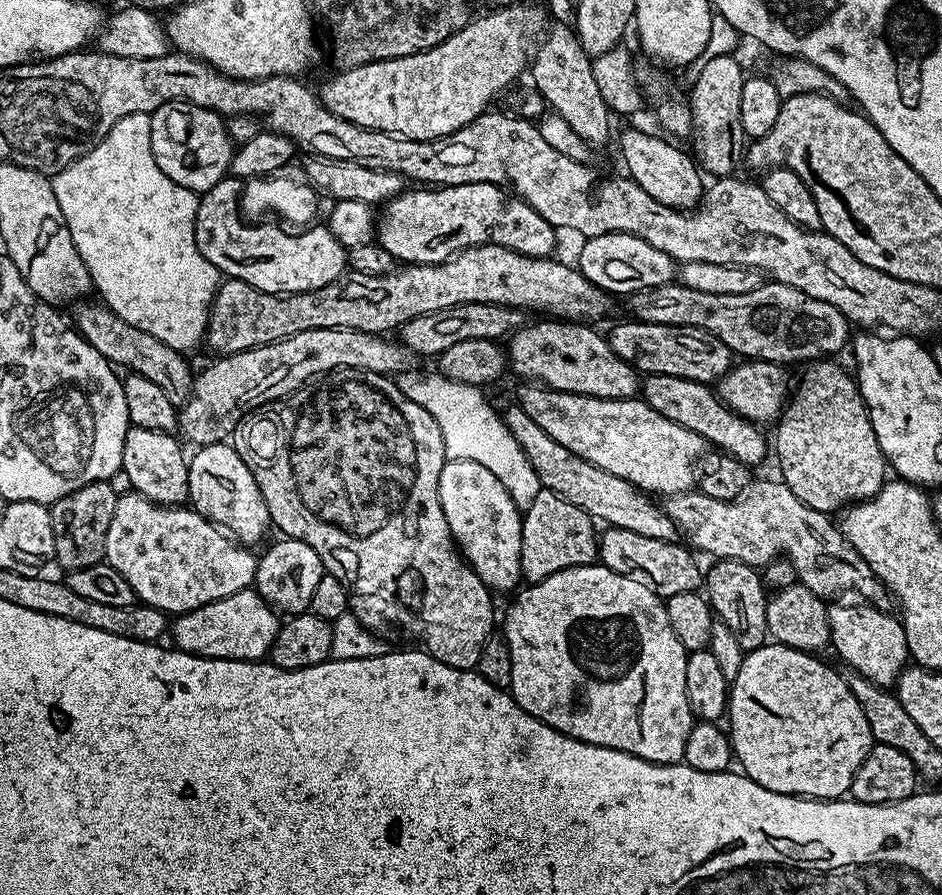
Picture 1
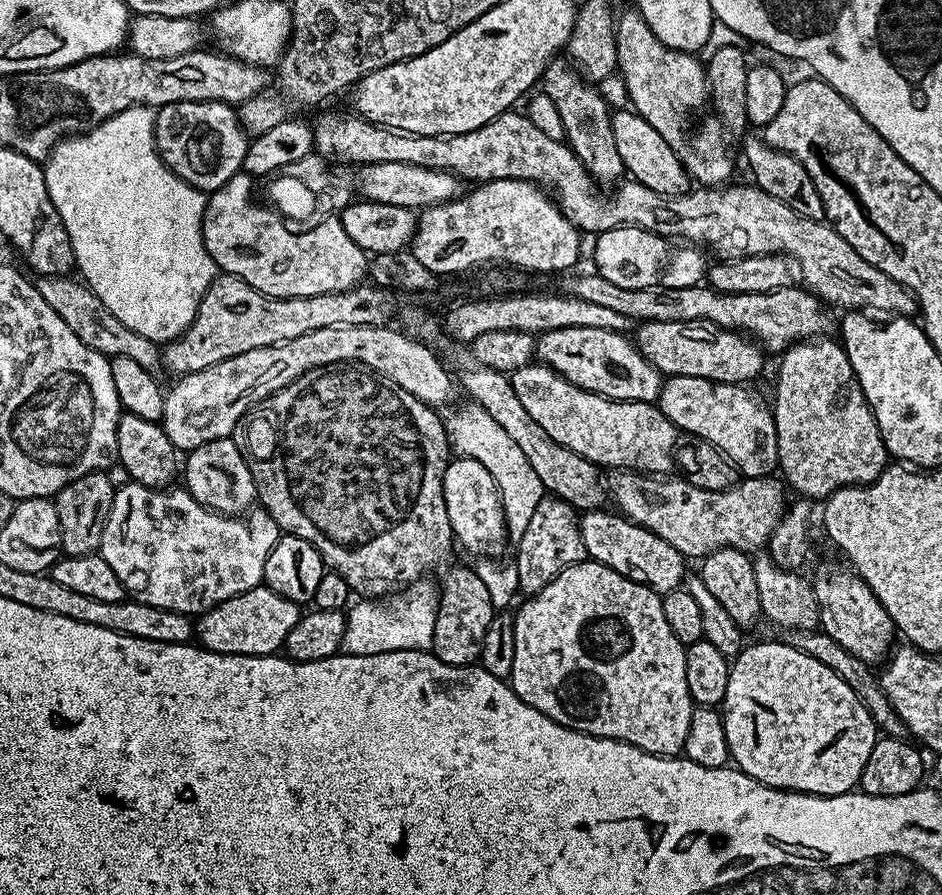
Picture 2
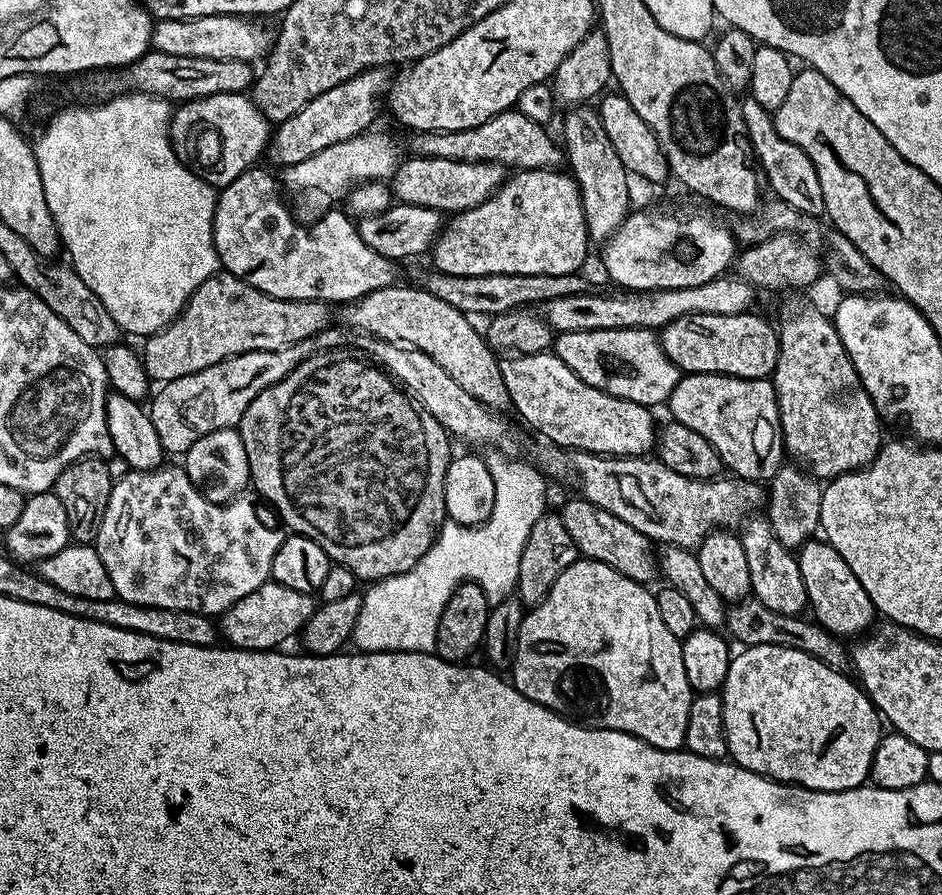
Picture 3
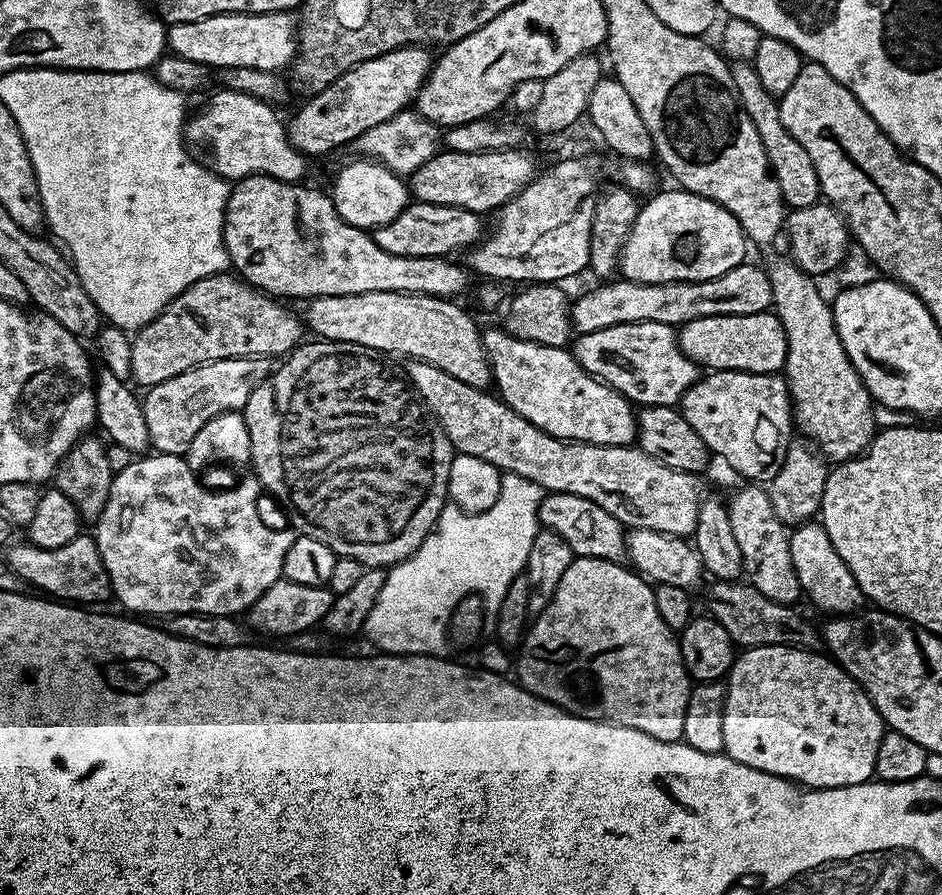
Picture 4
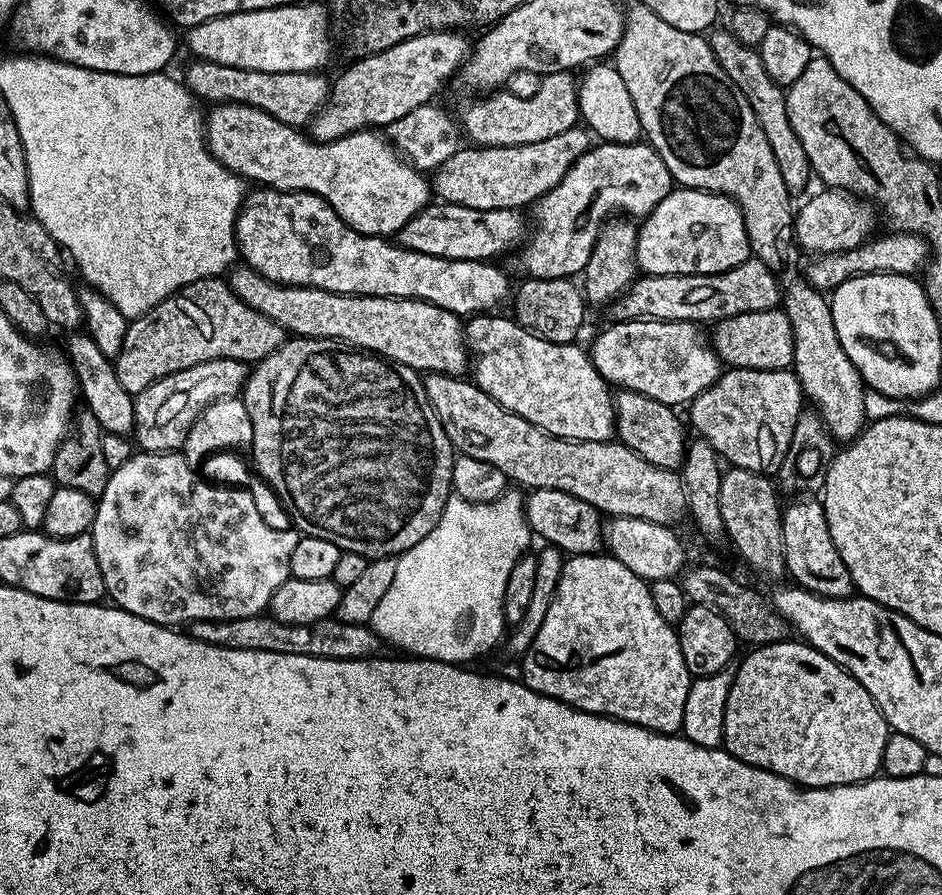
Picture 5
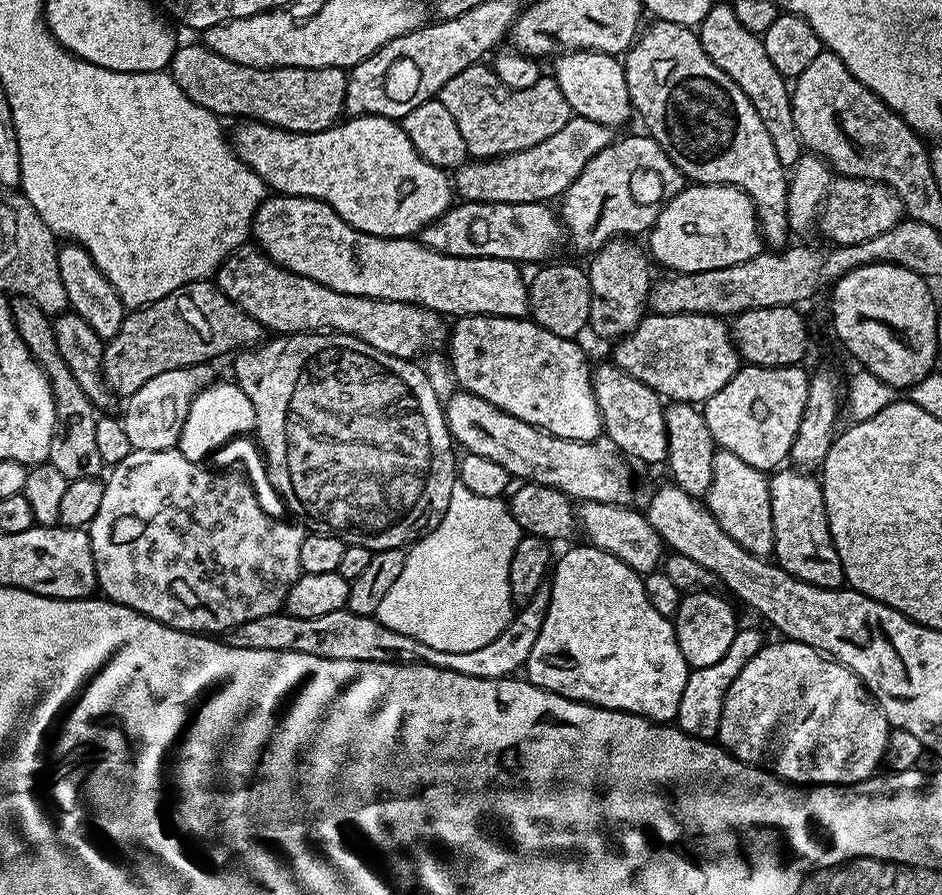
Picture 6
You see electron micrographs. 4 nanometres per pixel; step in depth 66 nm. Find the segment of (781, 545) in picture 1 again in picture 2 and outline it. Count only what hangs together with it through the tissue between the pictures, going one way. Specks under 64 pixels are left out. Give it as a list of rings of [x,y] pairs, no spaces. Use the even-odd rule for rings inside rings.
[[[616,470],[611,476],[610,496],[616,499],[615,507],[629,520],[666,538],[685,558],[703,558],[719,548],[759,553],[786,511],[786,488],[775,475],[750,476],[726,490],[702,490],[683,478],[668,480],[672,478],[635,470]]]

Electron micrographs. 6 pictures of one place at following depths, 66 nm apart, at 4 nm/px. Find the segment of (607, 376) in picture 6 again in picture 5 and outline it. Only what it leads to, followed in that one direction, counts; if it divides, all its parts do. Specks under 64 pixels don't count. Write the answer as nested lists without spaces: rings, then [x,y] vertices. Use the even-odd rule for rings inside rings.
[[[617,391],[614,396],[616,405],[616,436],[619,443],[625,444],[634,454],[638,454],[646,462],[659,468],[676,470],[684,463],[684,451],[688,449],[689,437],[684,436],[684,424],[676,417],[677,409],[670,404],[663,404],[654,398],[646,398],[646,394]]]

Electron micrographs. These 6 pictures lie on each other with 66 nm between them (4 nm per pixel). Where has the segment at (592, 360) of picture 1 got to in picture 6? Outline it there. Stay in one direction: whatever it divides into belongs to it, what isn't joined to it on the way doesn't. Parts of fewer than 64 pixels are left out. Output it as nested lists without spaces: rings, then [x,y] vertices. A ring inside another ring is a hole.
[[[670,314],[645,315],[640,325],[615,341],[611,359],[626,374],[638,378],[656,391],[656,395],[672,402],[687,402],[697,406],[709,400],[742,366],[729,325],[719,316]]]

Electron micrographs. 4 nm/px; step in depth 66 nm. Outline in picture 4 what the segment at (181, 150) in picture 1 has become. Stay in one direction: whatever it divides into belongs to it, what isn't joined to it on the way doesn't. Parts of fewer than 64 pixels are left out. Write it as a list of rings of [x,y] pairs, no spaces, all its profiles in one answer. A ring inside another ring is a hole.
[[[219,91],[201,106],[200,112],[194,113],[193,116],[191,113],[187,117],[184,142],[188,145],[188,151],[210,171],[229,182],[244,180],[247,176],[262,175],[278,178],[287,184],[303,181],[304,171],[307,170],[309,161],[304,153],[290,142],[285,121],[283,119],[280,121],[280,116],[276,113],[279,111],[273,105],[262,102],[245,92]]]

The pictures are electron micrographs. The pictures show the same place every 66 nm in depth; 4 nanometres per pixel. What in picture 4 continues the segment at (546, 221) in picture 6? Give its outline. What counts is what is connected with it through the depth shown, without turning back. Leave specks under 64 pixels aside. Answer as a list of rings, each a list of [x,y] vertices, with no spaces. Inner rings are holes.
[[[412,202],[402,210],[402,214],[398,214],[398,218],[394,218],[394,222],[375,229],[371,233],[371,238],[374,242],[378,242],[378,246],[382,246],[382,250],[386,250],[386,254],[402,254],[410,258],[426,258],[427,256],[448,258],[453,255],[451,252],[462,251],[461,253],[463,253],[480,243],[486,232],[486,224],[484,228],[484,224],[480,220],[483,220],[481,213],[471,212],[458,206],[434,206],[433,204]]]

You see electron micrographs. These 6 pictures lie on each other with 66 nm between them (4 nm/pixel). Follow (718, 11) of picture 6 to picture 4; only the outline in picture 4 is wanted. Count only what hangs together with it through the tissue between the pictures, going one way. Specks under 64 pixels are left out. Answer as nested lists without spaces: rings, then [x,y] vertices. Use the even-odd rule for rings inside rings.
[[[733,63],[731,70],[734,86],[738,90],[738,98],[746,114],[750,114],[750,122],[754,122],[754,130],[758,130],[762,138],[768,165],[772,168],[772,175],[776,177],[778,190],[782,190],[785,205],[789,209],[814,206],[822,196],[814,162],[810,162],[810,154],[806,154],[804,147],[798,143],[798,138],[794,138],[794,134],[790,134],[786,126],[782,126],[782,114],[777,97],[772,96],[770,90],[766,90],[766,86],[762,86],[762,81],[751,63]]]

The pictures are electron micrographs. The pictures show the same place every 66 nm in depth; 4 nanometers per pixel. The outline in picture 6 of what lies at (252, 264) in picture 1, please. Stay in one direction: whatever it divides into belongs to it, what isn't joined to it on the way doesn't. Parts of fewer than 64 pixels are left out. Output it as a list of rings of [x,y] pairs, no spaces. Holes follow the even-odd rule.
[[[269,195],[268,199],[262,202],[262,206],[258,206],[256,216],[252,220],[250,236],[260,251],[281,268],[294,274],[302,274],[342,294],[416,304],[419,308],[428,308],[431,312],[441,313],[448,318],[461,316],[524,318],[529,315],[529,281],[526,276],[524,280],[523,274],[520,273],[521,265],[517,261],[481,256],[451,256],[438,250],[430,250],[416,238],[372,236],[368,232],[359,232],[357,228],[345,222],[329,204],[309,196]]]

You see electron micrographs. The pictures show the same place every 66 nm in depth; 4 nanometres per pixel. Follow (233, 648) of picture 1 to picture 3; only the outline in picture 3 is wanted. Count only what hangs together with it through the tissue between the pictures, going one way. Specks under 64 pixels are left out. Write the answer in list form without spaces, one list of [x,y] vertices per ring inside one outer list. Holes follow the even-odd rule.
[[[269,582],[224,611],[218,620],[218,632],[234,648],[248,648],[252,652],[276,650],[284,646],[291,636],[292,639],[299,637],[317,607],[318,600],[313,593],[290,590],[290,586]]]

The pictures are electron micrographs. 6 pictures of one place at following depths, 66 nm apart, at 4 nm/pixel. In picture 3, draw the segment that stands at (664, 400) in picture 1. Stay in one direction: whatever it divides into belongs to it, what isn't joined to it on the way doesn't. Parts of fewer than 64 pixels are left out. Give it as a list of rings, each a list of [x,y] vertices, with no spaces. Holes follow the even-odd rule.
[[[690,372],[681,375],[678,386],[670,394],[666,405],[667,411],[672,411],[671,419],[682,426],[690,426],[694,434],[702,434],[714,450],[718,450],[723,467],[729,473],[735,474],[741,480],[757,482],[771,481],[774,473],[780,469],[786,460],[784,435],[780,425],[780,407],[776,397],[776,388],[771,379],[747,380],[722,374],[706,374],[705,372]]]

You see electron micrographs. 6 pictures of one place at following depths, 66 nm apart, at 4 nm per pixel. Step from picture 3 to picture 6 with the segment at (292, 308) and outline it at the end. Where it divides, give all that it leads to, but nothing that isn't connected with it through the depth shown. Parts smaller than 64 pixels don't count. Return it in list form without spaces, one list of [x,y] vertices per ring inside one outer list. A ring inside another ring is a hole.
[[[211,279],[186,282],[166,298],[129,311],[122,330],[104,346],[104,380],[117,397],[127,398],[166,370],[216,362],[219,356],[248,350],[265,339],[266,329],[246,314]]]

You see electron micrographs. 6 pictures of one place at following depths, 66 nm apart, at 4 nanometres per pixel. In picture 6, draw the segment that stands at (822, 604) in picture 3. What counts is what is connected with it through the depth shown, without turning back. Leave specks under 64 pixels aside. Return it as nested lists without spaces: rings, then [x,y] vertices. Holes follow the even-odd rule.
[[[788,466],[783,470],[776,470],[771,473],[768,489],[770,490],[770,510],[774,514],[775,563],[785,568],[791,576],[797,576],[802,582],[810,582],[819,588],[841,587],[845,583],[844,571],[830,534],[821,481],[815,475]]]

